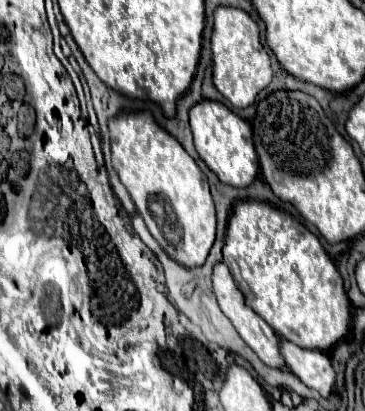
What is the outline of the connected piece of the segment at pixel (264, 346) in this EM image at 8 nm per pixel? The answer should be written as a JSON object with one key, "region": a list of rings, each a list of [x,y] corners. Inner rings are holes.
{"region":[[[220,262],[220,264],[214,266],[212,282],[214,282],[214,294],[216,294],[216,298],[218,298],[218,304],[220,304],[222,312],[224,312],[224,314],[228,316],[228,320],[234,324],[234,328],[238,330],[238,334],[242,336],[242,340],[244,340],[244,342],[258,354],[258,358],[260,358],[262,362],[266,362],[268,366],[286,368],[286,364],[282,364],[282,356],[280,356],[280,352],[278,352],[280,336],[278,336],[252,308],[246,306],[244,296],[242,296],[242,292],[238,290],[238,286],[236,286],[236,282],[234,282],[234,278],[232,278],[232,274],[230,274],[230,270],[228,270],[228,266],[226,266],[224,262]]]}

